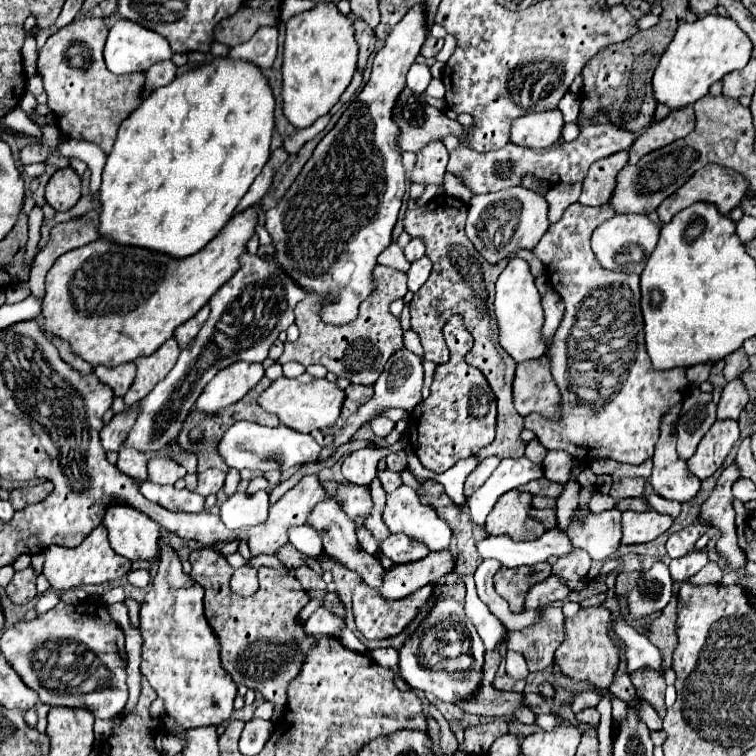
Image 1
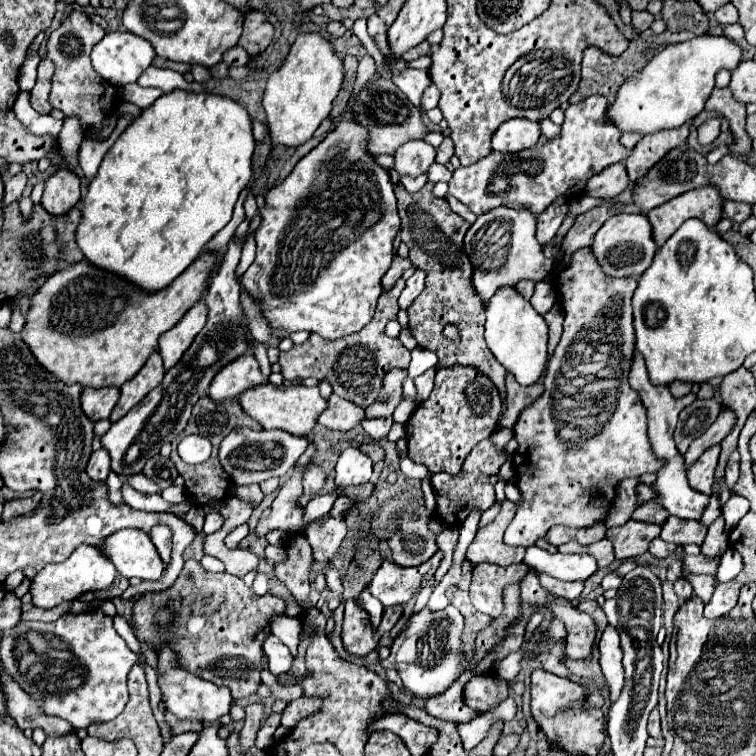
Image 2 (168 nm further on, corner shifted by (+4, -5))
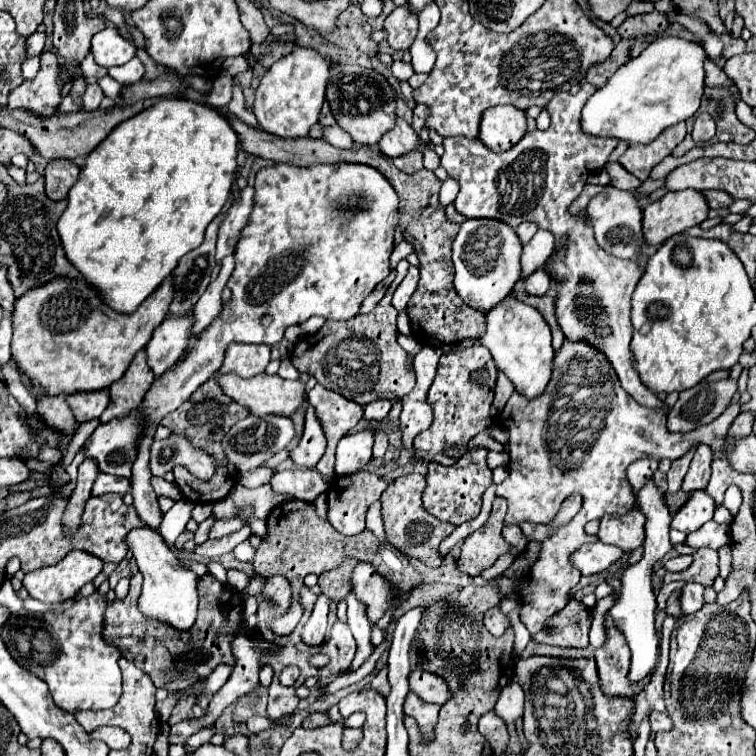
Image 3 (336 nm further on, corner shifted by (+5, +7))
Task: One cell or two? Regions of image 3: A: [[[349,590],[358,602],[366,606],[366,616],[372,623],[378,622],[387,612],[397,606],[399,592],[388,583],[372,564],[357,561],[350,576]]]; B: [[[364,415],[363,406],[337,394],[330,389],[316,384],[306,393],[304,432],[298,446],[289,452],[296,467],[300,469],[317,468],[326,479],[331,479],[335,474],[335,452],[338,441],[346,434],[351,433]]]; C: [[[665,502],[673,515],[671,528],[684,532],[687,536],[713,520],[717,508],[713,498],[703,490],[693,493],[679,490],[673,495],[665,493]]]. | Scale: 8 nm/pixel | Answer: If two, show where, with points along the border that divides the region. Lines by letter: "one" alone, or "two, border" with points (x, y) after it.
A: one
B: two, border (306, 403), (308, 402), (313, 407), (326, 443), (324, 451), (315, 466)
C: two, border (690, 493), (688, 499), (672, 514)

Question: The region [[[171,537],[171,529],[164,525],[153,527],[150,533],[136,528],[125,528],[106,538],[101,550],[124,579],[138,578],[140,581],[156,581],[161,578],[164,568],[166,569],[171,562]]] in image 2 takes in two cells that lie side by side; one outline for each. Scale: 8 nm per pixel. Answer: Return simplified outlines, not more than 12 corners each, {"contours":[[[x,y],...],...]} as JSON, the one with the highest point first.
{"contours":[[[157,525],[149,533],[166,569],[171,562],[172,533]],[[119,530],[101,550],[124,579],[156,581],[163,561],[149,533]]]}

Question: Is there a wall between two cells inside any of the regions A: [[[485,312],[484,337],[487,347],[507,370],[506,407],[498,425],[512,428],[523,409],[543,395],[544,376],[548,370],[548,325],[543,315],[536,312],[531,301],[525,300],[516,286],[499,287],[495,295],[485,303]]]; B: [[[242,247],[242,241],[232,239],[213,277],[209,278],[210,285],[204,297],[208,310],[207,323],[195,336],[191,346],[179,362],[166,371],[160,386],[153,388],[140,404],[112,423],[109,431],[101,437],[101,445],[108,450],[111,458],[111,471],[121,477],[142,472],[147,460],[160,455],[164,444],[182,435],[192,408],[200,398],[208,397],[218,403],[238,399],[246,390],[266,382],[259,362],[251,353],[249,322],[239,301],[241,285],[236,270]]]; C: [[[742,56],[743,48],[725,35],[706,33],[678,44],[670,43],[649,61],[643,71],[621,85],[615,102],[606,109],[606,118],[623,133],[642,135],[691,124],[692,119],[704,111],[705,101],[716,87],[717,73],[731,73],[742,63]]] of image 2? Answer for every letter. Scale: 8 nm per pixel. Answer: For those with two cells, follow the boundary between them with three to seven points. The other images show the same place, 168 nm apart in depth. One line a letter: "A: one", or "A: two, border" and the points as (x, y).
A: two, border (546, 366), (538, 380), (529, 385), (522, 385), (510, 372), (507, 373)
B: two, border (250, 352), (247, 351), (229, 362), (210, 381), (206, 396)
C: one

